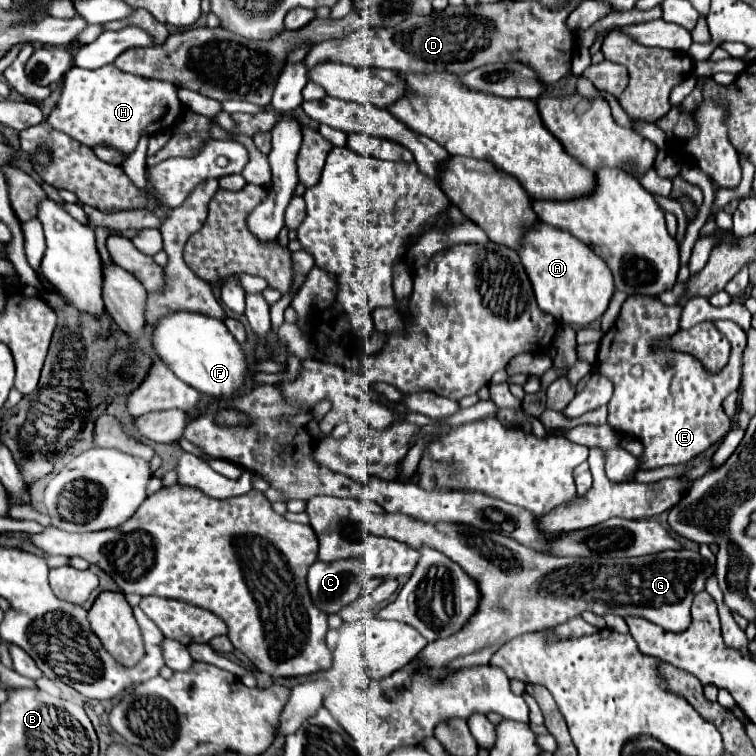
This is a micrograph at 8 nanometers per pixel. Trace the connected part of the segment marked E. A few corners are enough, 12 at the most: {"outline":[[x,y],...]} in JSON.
{"outline":[[628,296],[598,350],[608,424],[642,442],[640,470],[724,440],[744,330],[716,320],[730,362],[708,374],[654,340],[680,306]]}

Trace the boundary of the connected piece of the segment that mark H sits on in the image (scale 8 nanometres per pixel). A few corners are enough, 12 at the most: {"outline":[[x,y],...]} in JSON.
{"outline":[[74,66],[48,122],[132,154],[176,124],[170,82]]}

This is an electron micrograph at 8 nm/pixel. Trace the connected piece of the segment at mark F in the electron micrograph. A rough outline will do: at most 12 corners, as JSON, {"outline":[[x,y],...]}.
{"outline":[[172,312],[158,358],[186,384],[232,398],[246,376],[222,320]]}

